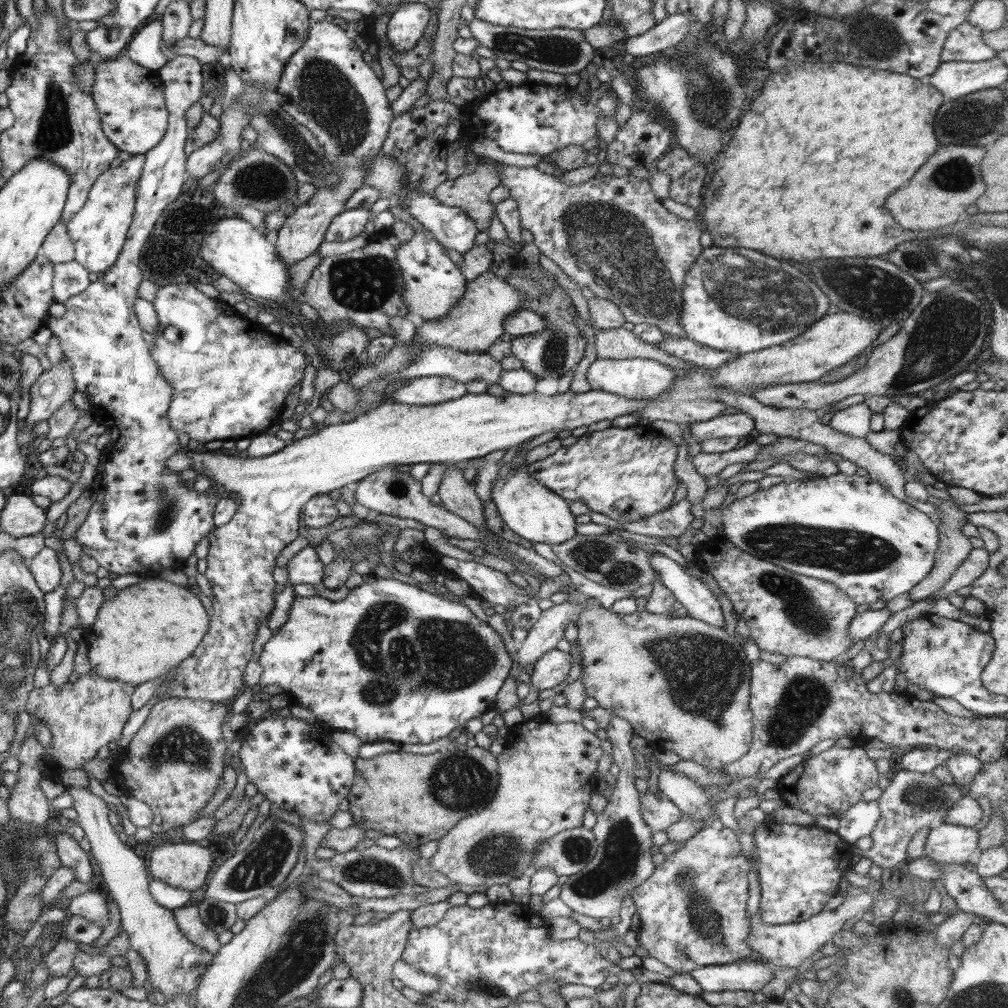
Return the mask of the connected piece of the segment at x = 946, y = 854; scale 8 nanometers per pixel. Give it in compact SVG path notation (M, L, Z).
M937 823L925 842L925 856L941 864L963 864L976 854L979 832L964 825Z

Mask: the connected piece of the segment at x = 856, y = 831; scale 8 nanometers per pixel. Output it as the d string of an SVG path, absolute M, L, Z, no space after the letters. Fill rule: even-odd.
M878 800L860 801L851 806L840 818L836 834L852 844L864 836L871 836L878 820L881 819L881 808Z

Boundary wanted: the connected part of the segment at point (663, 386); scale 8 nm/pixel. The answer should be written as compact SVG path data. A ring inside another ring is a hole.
M598 357L586 372L590 386L594 390L611 392L633 399L650 399L665 393L677 377L672 368L655 360L645 358L613 358Z

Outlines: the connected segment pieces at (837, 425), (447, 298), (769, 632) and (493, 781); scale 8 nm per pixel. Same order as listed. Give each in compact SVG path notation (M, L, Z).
M866 403L854 404L833 413L829 425L848 436L865 438L866 434L872 432L870 429L872 414Z
M424 231L425 233L415 233L408 243L398 247L397 263L404 282L402 297L409 312L419 314L424 321L440 320L456 306L460 297L464 296L468 281L457 264L446 255L444 246L431 232Z
M727 539L711 541L697 547L694 564L716 580L721 592L732 602L732 608L750 628L750 636L760 650L787 657L806 657L812 660L832 662L840 654L847 652L855 642L848 637L850 622L858 612L853 599L844 594L835 584L804 576L778 567L766 560L740 551Z
M478 745L467 747L464 751L455 747L442 749L427 756L399 750L370 759L357 757L355 768L360 768L360 776L355 776L351 794L347 797L349 813L355 824L364 830L378 830L386 836L396 836L404 843L418 846L439 841L460 820L486 808L492 802L499 783L498 760L489 750Z

